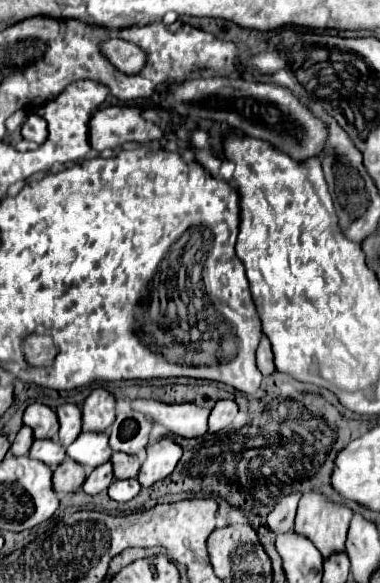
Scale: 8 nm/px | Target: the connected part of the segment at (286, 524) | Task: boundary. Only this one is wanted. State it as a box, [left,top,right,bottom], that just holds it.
[267,493,299,533]

